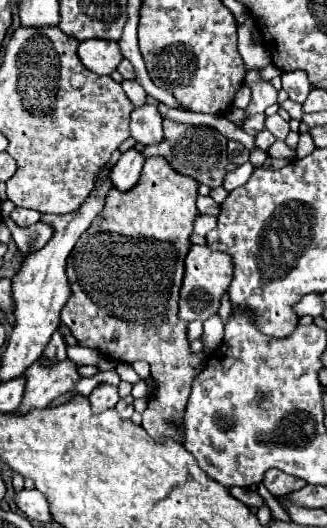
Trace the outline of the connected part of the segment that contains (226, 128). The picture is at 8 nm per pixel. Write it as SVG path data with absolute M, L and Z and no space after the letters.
M159 104L159 112L165 118L171 120L181 120L181 122L191 122L191 124L205 124L211 128L217 128L221 134L225 134L225 138L229 140L237 140L241 142L249 152L255 150L255 142L253 136L245 134L241 128L237 128L233 122L229 122L225 116L213 116L213 114L197 114L197 112L179 112L175 108L165 108L165 104Z

